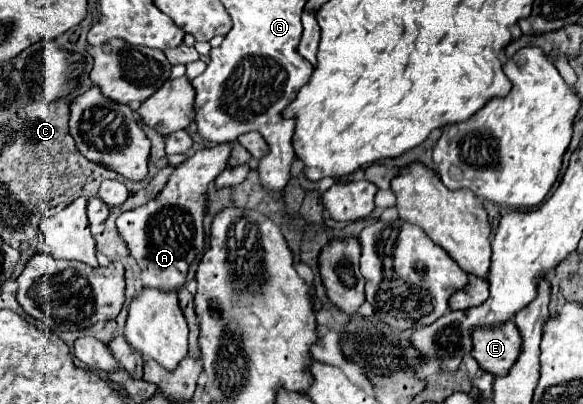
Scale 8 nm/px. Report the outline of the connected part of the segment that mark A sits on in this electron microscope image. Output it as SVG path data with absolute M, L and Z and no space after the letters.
M220 143L210 149L200 149L172 171L164 189L146 205L124 211L116 219L118 233L126 241L130 255L142 267L142 283L148 287L178 291L186 281L188 267L204 251L204 197L208 185L228 165L232 143Z

